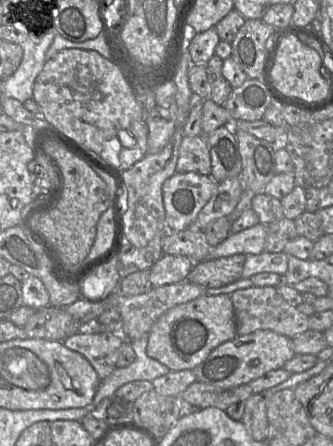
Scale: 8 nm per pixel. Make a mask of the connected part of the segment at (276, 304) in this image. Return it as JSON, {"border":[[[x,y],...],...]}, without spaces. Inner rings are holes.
{"border":[[[252,286],[250,288],[236,290],[230,297],[233,304],[238,335],[247,335],[258,330],[271,330],[293,339],[310,329],[309,317],[289,304],[278,293],[277,287],[275,286]]]}

